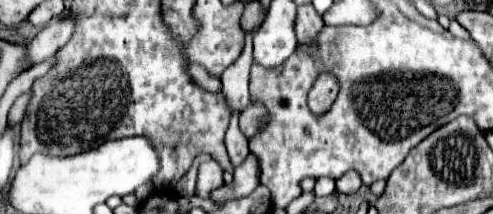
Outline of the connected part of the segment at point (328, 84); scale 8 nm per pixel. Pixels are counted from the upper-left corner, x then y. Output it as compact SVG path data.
M321 74L309 92L311 112L315 112L315 114L327 112L331 108L331 104L335 102L337 92L339 92L339 82L335 80L335 76L333 74Z

